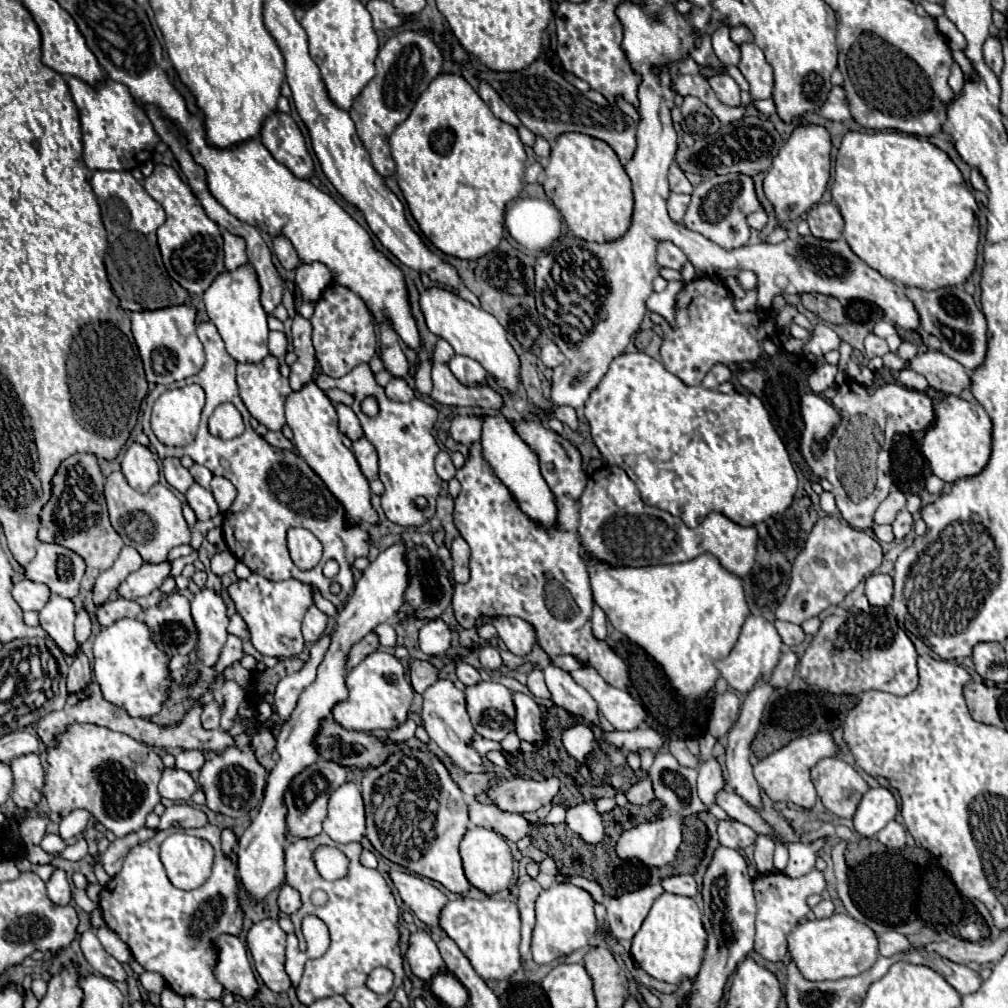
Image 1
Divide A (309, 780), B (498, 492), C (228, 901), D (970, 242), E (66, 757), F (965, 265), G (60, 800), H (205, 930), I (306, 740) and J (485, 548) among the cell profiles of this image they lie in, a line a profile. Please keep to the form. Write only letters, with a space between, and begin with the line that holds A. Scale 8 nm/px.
A
B J
C H
D F
E G
I

